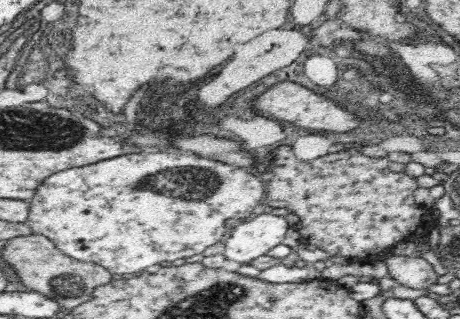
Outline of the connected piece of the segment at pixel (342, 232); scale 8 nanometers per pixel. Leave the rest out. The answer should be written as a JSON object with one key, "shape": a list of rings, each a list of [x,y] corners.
{"shape":[[[382,138],[380,142],[364,148],[328,153],[309,161],[299,160],[290,146],[278,146],[270,152],[270,160],[266,166],[270,172],[270,184],[266,186],[264,204],[270,208],[286,208],[290,213],[296,214],[299,218],[297,231],[301,241],[317,246],[332,257],[342,256],[362,261],[362,264],[382,260],[395,245],[428,235],[436,224],[431,208],[420,206],[416,202],[414,192],[419,188],[416,178],[390,170],[386,152],[388,150],[384,150]]]}

